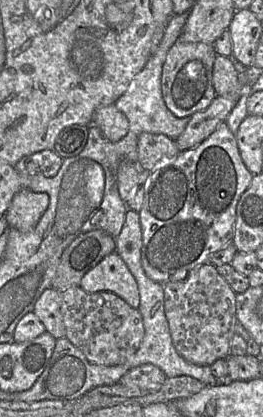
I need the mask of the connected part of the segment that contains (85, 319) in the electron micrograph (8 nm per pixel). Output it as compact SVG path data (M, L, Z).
M79 285L60 292L60 310L65 337L85 355L87 360L103 366L125 363L139 348L144 325L138 309L132 308L112 292L88 293Z

